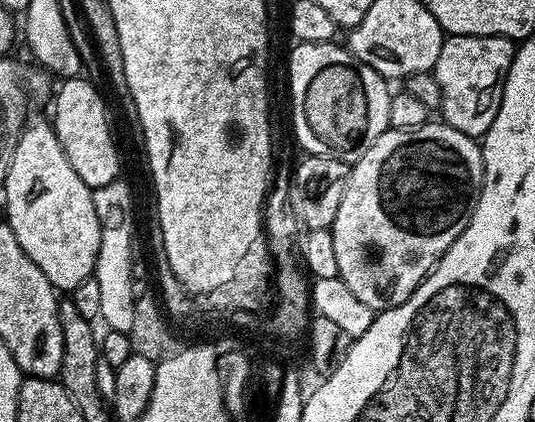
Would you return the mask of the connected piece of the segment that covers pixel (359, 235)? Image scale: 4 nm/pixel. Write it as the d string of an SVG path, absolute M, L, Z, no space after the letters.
M429 123L417 129L393 129L389 127L385 133L374 139L372 146L366 151L366 155L359 157L351 166L346 183L346 191L342 195L342 203L338 207L338 215L332 224L332 238L334 239L334 256L338 259L338 271L340 280L354 291L357 299L362 299L366 307L373 311L392 309L395 305L401 305L415 289L423 283L424 278L431 273L436 262L444 252L466 231L466 227L472 218L472 212L476 209L476 201L480 197L480 191L484 187L484 155L481 146L473 138L467 137L462 131L443 123Z

